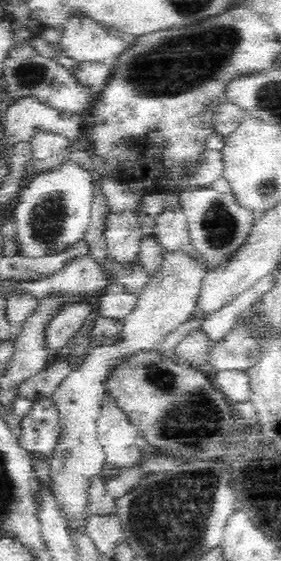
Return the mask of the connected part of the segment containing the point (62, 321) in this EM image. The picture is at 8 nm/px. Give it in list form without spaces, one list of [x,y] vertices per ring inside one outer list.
[[[74,302],[63,306],[46,327],[46,342],[51,351],[56,351],[74,336],[94,312],[90,302]]]

